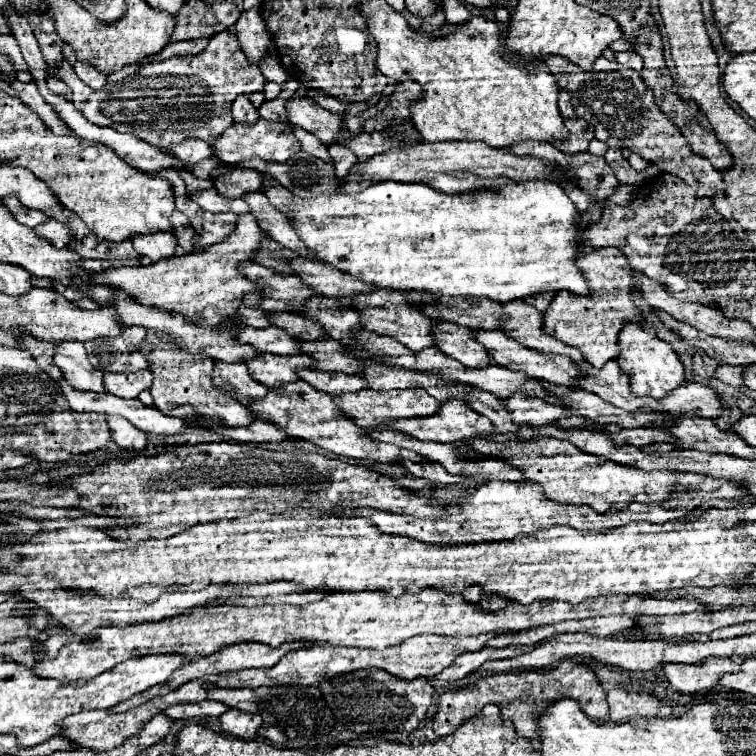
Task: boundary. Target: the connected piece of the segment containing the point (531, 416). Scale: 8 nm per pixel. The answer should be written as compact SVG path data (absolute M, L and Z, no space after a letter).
M516 394L516 396L504 398L502 402L508 408L506 412L510 414L510 420L514 424L528 422L534 426L542 426L542 424L556 422L558 418L564 418L568 414L568 408L546 404L542 398L532 398L528 394Z

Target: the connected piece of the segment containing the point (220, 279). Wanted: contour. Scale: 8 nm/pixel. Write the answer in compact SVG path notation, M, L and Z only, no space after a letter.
M240 214L236 220L236 230L218 244L212 244L208 250L190 252L184 256L174 256L160 260L150 266L134 268L110 268L98 274L92 274L94 282L104 282L106 286L120 286L128 290L138 302L146 306L160 306L166 310L176 310L192 322L204 326L216 326L222 320L230 318L242 304L242 298L250 292L260 292L260 284L248 280L240 264L250 262L252 256L260 252L260 242L264 232L260 230L254 214Z

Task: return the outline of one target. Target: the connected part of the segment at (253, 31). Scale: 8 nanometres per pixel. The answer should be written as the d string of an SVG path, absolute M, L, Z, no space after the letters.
M258 8L244 10L236 22L236 36L242 52L246 54L250 64L260 66L266 58L268 46L272 44L272 36L264 28L264 18Z

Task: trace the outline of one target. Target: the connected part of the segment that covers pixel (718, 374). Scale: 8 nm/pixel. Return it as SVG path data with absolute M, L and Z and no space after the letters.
M720 364L714 372L714 378L732 386L740 386L742 384L742 368L738 366L728 366L728 364Z

